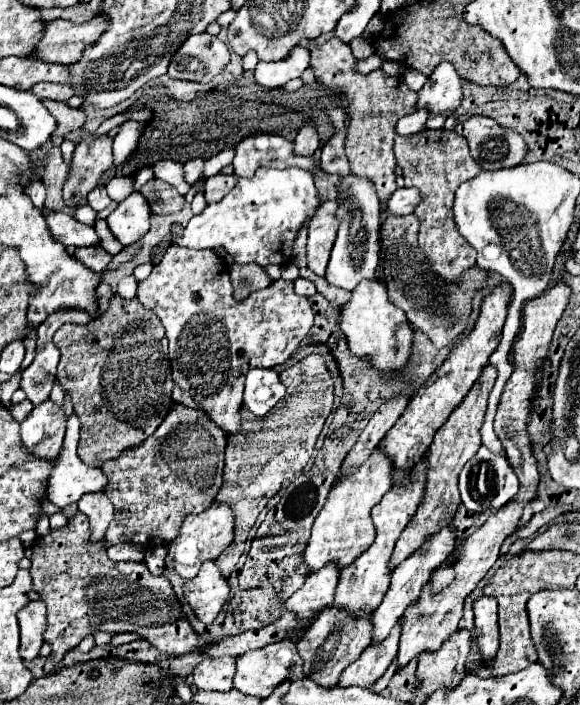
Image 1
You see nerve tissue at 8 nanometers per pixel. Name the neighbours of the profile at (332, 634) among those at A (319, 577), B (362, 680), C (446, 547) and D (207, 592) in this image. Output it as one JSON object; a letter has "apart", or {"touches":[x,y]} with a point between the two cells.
{"A":{"touches":[315,616]},"B":{"touches":[353,661]},"C":{"touches":[373,627]},"D":"apart"}

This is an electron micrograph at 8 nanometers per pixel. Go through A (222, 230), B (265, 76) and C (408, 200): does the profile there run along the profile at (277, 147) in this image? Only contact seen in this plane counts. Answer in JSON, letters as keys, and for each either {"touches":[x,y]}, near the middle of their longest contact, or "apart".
{"A":{"touches":[276,168]},"B":"apart","C":"apart"}

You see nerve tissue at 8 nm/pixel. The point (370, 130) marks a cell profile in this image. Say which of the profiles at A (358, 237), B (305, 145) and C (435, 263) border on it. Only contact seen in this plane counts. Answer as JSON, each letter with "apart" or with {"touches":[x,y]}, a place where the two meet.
{"A":{"touches":[373,183]},"B":"apart","C":{"touches":[393,150]}}

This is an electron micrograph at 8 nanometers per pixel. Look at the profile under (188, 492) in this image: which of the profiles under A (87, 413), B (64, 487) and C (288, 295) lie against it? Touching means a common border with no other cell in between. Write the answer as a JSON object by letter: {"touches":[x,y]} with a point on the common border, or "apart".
{"A":{"touches":[139,442]},"B":{"touches":[107,479]},"C":{"touches":[213,420]}}

